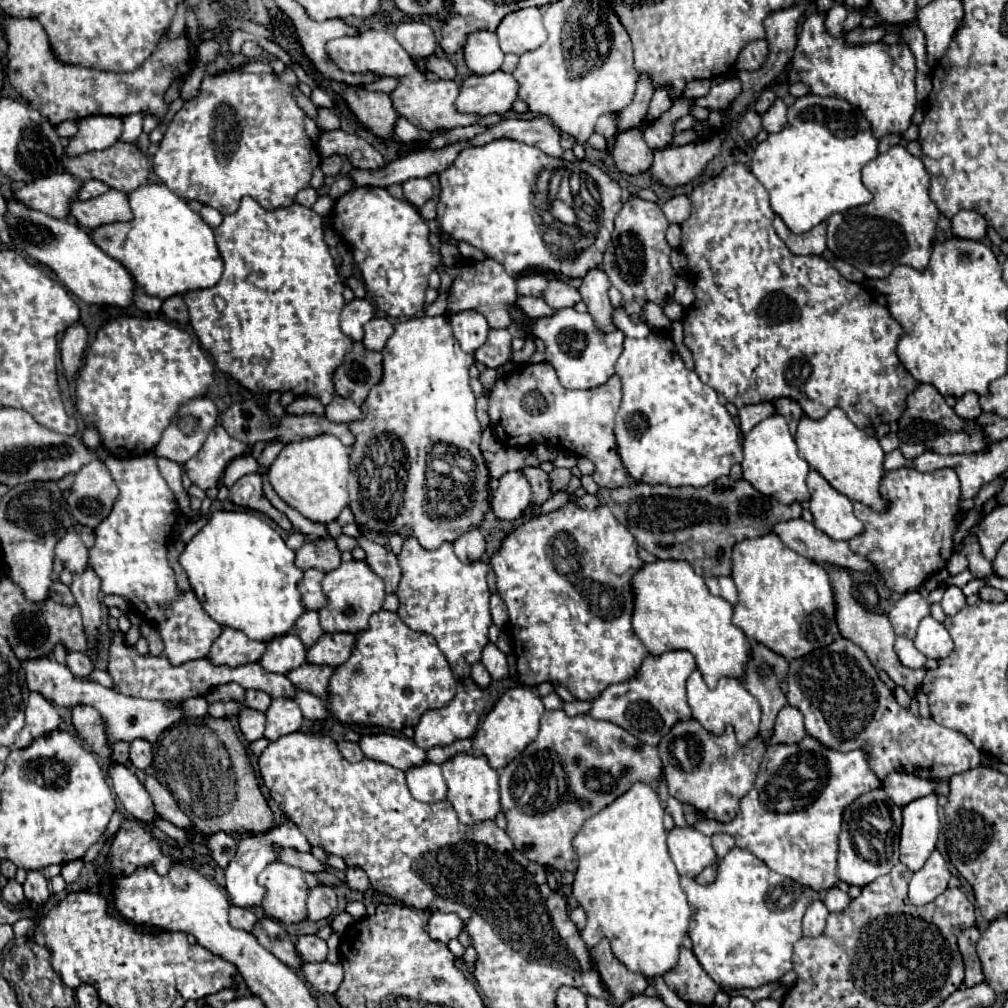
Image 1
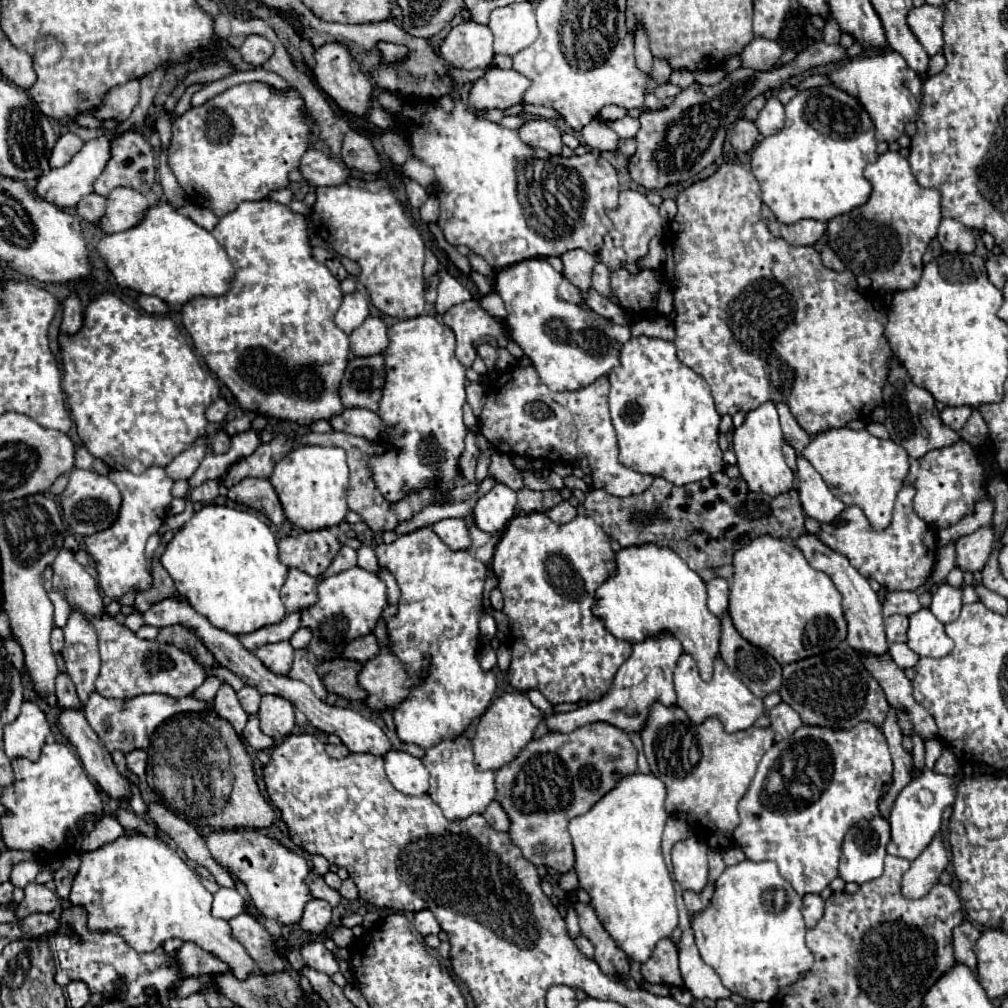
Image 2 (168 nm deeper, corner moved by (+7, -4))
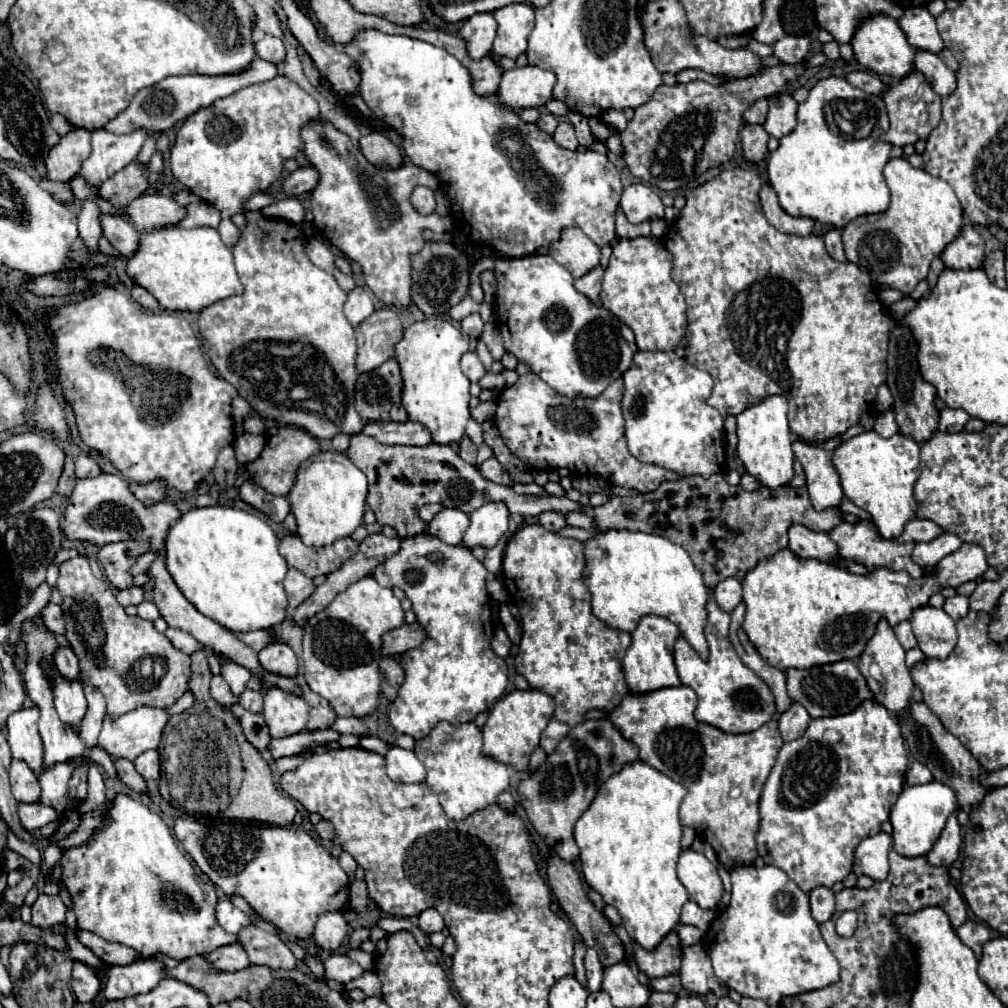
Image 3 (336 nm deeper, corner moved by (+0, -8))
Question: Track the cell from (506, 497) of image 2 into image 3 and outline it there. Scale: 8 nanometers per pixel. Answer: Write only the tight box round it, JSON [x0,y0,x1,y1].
[461,503,509,549]

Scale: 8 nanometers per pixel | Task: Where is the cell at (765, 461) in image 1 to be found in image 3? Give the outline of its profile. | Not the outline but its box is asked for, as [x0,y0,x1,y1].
[737,395,793,487]

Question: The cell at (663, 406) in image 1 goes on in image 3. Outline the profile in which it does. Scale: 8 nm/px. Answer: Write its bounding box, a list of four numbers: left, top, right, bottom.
[623,351,725,475]

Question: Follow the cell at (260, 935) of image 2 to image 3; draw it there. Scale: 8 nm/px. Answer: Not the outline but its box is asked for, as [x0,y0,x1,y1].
[239,927,297,969]

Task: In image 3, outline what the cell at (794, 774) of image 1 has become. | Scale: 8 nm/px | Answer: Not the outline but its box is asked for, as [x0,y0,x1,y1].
[757,701,907,891]

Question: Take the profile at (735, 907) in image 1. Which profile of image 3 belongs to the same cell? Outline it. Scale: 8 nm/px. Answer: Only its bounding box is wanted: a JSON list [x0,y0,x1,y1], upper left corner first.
[703,865,839,1005]

